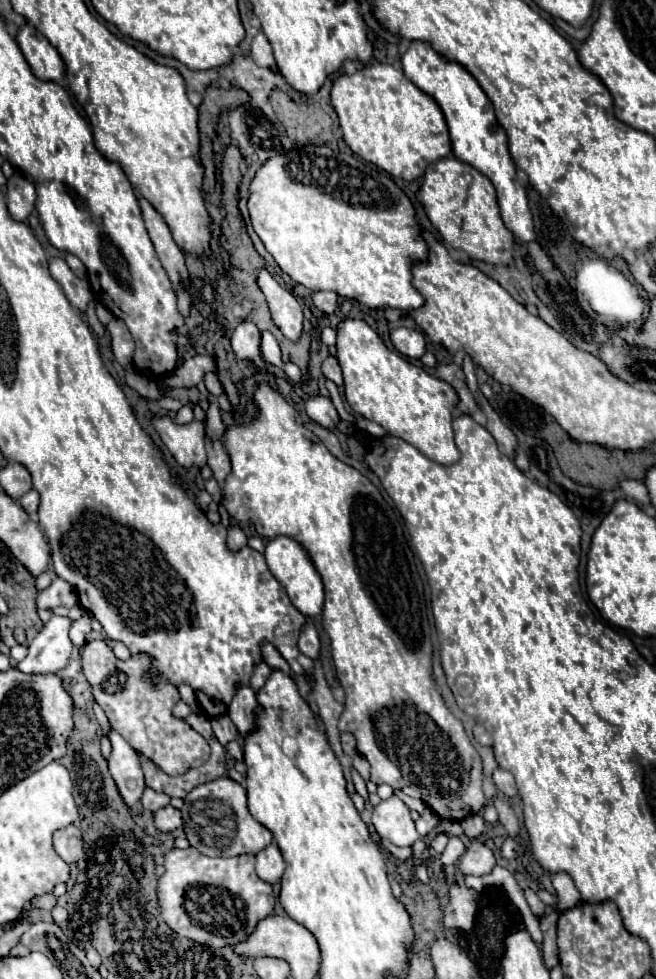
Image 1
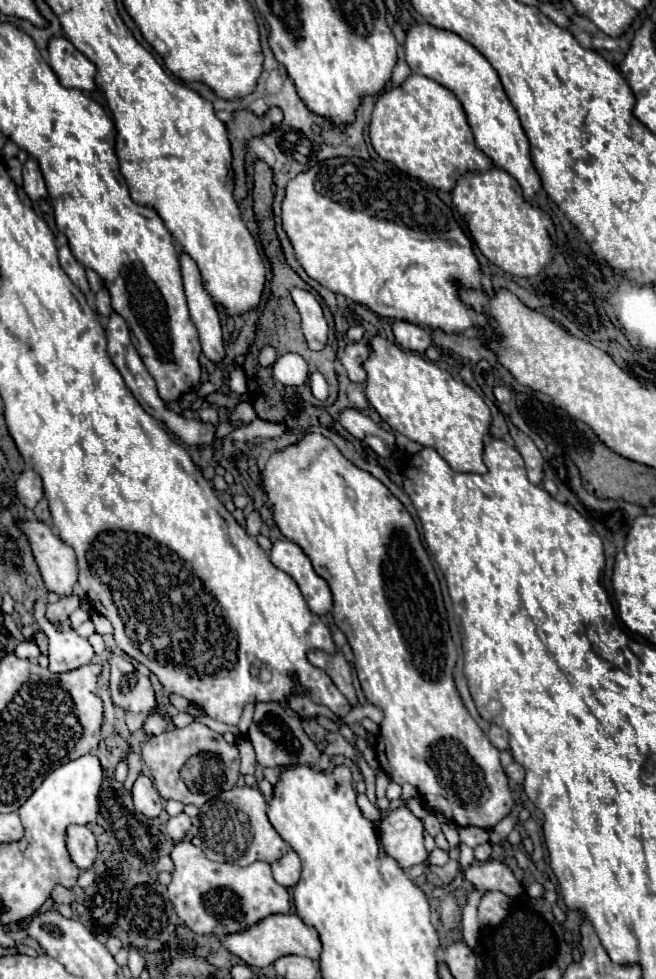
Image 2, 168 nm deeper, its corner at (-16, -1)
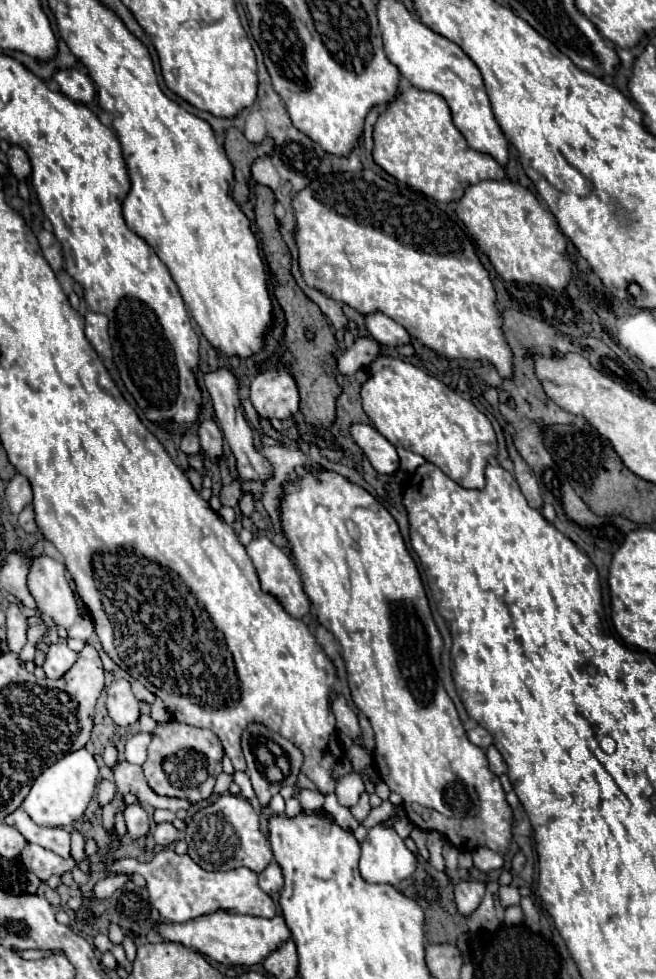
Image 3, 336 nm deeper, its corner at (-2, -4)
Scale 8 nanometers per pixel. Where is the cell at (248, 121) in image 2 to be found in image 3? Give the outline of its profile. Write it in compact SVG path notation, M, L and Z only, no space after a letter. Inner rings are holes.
M228 129L226 133L226 155L234 165L234 177L236 177L236 185L234 185L234 199L236 203L244 205L250 197L250 179L252 179L252 163L258 157L268 157L274 155L274 143L270 139L266 139L260 145L252 145L246 141L246 137L236 129Z

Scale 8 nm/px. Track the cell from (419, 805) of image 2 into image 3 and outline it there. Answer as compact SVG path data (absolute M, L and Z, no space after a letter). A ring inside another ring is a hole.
M384 801L380 807L376 807L376 809L372 809L372 811L370 811L370 815L362 821L362 825L364 825L366 829L370 829L370 827L374 827L376 823L388 821L392 813L394 813L394 805L392 805L390 801Z

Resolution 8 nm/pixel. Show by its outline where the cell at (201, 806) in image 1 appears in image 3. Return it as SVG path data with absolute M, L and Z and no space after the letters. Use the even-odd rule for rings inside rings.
M222 795L210 807L198 809L186 821L188 855L206 871L232 871L248 867L254 873L262 873L272 861L268 839L260 831L260 821L250 803L238 795Z

